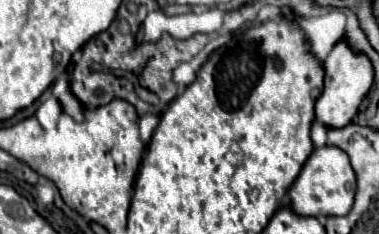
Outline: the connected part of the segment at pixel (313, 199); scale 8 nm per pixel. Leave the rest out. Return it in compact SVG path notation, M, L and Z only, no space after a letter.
M322 146L310 154L306 164L302 166L302 172L294 180L290 188L290 208L298 216L344 216L354 204L354 194L356 176L348 156L336 146Z

